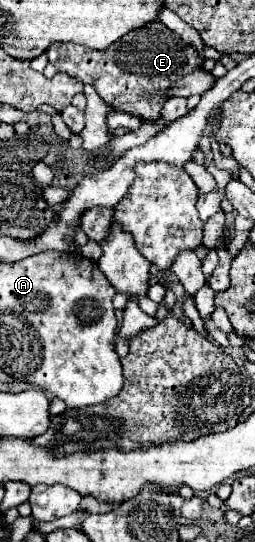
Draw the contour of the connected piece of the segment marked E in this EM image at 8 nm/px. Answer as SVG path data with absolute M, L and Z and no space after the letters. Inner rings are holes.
M159 20L149 22L141 28L135 28L133 32L117 40L117 44L111 44L107 50L93 50L79 44L69 44L69 42L55 42L49 46L47 56L49 56L49 62L55 64L61 72L85 84L91 84L109 106L113 106L113 90L123 92L119 94L119 98L123 96L139 98L139 96L145 96L145 92L149 90L167 90L181 76L201 68L201 62L203 62L197 50L193 50L187 42L183 42L179 34L165 28ZM127 54L139 54L139 58L135 58L133 62L117 60L117 58L127 58Z

